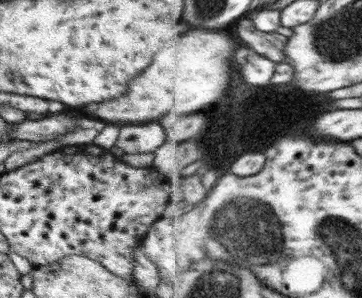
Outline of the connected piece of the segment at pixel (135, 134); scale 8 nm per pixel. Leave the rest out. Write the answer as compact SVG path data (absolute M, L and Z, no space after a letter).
M159 124L123 126L116 146L127 154L154 153L165 141L166 134Z

